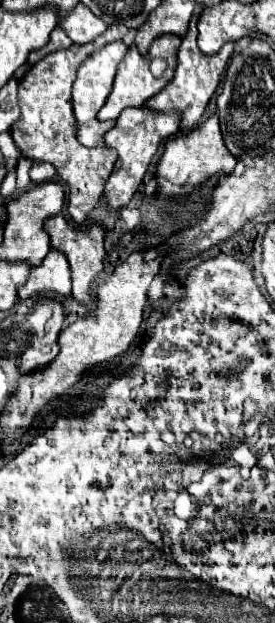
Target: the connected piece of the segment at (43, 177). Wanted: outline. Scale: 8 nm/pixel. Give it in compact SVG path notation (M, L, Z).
M33 163L31 167L31 181L33 183L47 183L47 181L53 181L55 177L55 171L53 167L49 167L49 163Z

